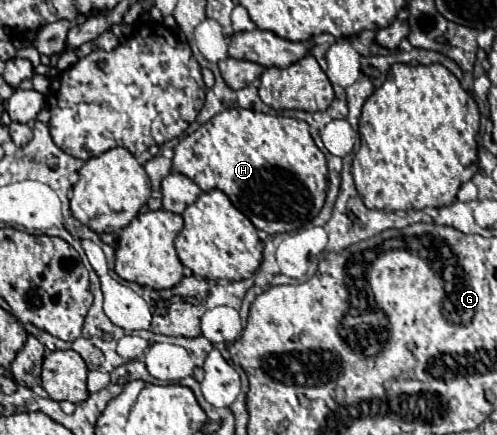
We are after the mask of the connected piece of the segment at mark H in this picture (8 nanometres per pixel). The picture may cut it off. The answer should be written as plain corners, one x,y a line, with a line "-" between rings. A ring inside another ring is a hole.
225,109
195,133
187,135
175,147
173,169
193,179
203,191
219,189
249,221
269,233
291,233
309,225
325,203
327,191
327,159
309,135
305,121
282,115
265,115
251,109

